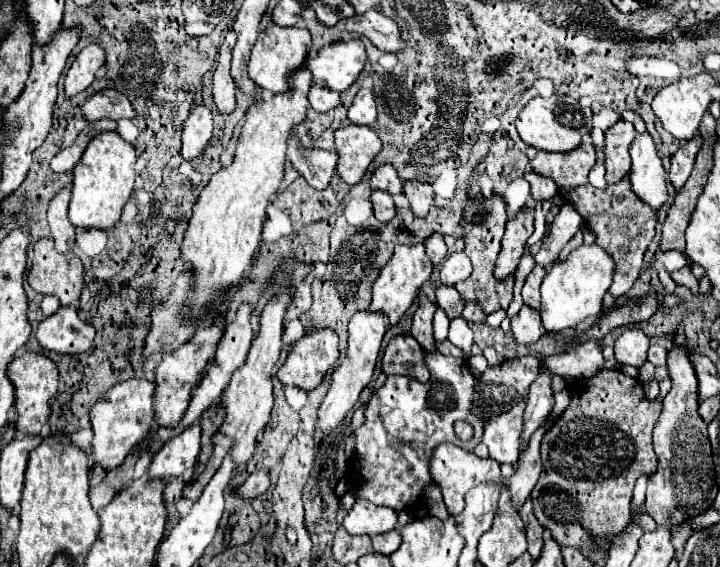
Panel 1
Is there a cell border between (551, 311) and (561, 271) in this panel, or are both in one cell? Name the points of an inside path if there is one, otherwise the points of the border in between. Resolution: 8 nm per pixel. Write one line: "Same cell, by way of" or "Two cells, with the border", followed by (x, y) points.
Same cell, by way of (557, 288)

